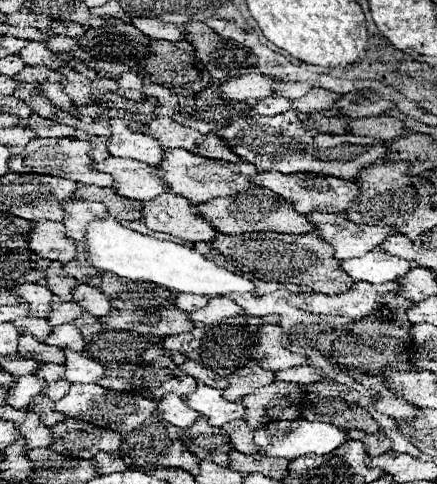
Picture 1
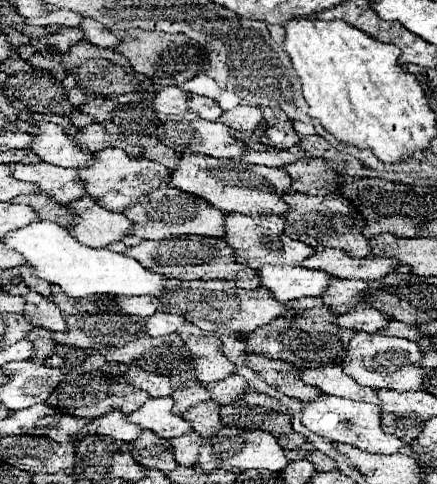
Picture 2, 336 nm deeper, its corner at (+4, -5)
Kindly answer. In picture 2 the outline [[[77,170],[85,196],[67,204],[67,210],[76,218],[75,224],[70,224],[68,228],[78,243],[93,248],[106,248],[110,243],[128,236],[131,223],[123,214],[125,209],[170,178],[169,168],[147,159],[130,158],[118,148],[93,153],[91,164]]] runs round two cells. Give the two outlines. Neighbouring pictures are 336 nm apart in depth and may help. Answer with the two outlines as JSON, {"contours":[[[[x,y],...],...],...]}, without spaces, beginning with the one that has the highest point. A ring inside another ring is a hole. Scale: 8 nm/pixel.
{"contours":[[[[106,148],[93,153],[91,164],[77,170],[85,196],[112,212],[124,212],[127,207],[146,197],[152,189],[164,185],[167,178],[170,178],[169,168],[147,159],[130,158],[118,148]]],[[[87,196],[68,203],[67,210],[76,218],[75,224],[70,224],[68,228],[81,245],[106,248],[128,236],[131,229],[131,223],[123,212],[108,211]]]]}

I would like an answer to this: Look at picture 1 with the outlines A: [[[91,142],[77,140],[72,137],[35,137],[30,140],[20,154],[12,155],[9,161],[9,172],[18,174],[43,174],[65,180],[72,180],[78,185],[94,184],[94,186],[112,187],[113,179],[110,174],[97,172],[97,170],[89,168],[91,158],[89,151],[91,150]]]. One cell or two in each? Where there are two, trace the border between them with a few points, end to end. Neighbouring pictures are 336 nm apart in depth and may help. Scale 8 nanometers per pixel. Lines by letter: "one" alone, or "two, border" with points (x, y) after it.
A: one

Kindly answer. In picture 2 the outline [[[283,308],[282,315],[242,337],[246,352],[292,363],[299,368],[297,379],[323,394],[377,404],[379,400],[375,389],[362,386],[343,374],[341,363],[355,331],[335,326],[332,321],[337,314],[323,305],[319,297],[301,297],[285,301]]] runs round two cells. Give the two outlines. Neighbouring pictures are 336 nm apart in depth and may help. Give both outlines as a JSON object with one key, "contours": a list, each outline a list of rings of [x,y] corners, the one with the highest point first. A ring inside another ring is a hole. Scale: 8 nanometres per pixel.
{"contours":[[[[301,297],[285,301],[283,308],[282,315],[242,337],[247,353],[287,361],[297,368],[316,368],[326,364],[342,363],[355,331],[335,326],[332,321],[337,314],[323,305],[319,297]]],[[[326,364],[316,368],[299,368],[297,379],[310,385],[323,394],[377,404],[376,390],[358,384],[343,374],[341,364]]]]}

